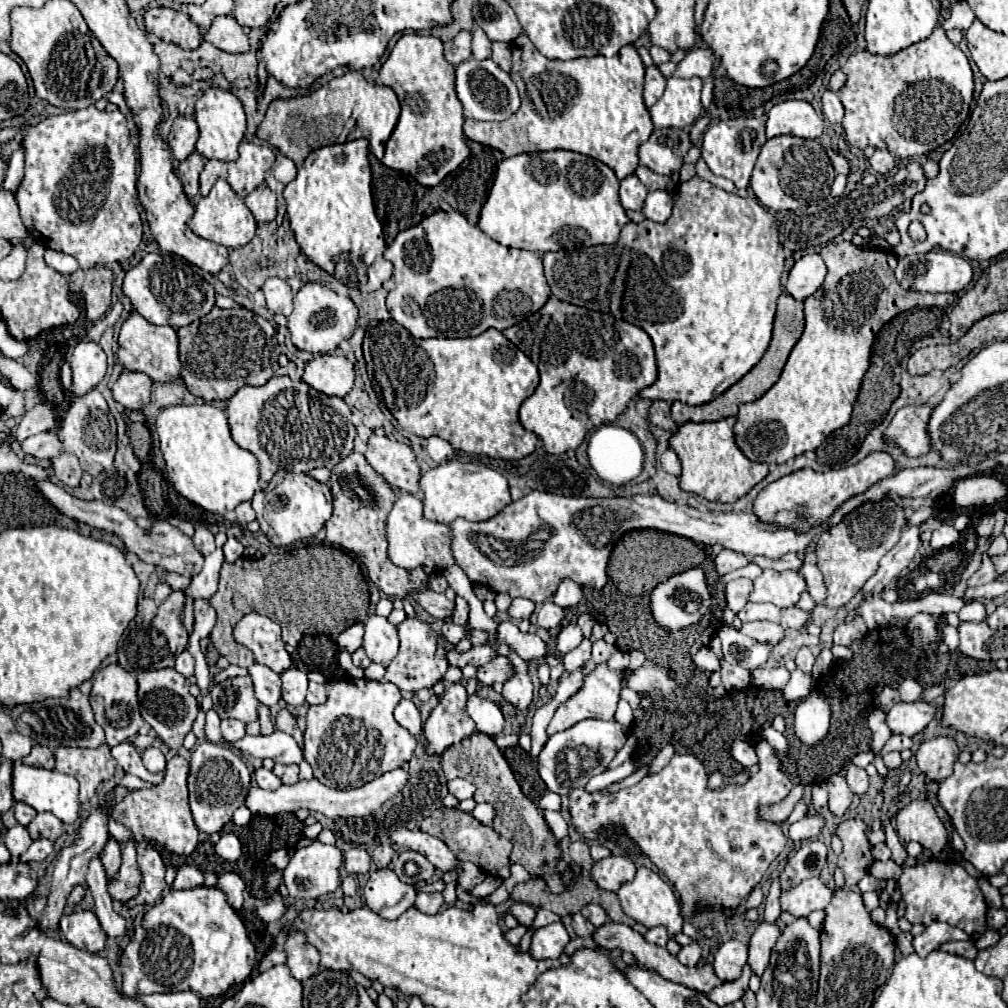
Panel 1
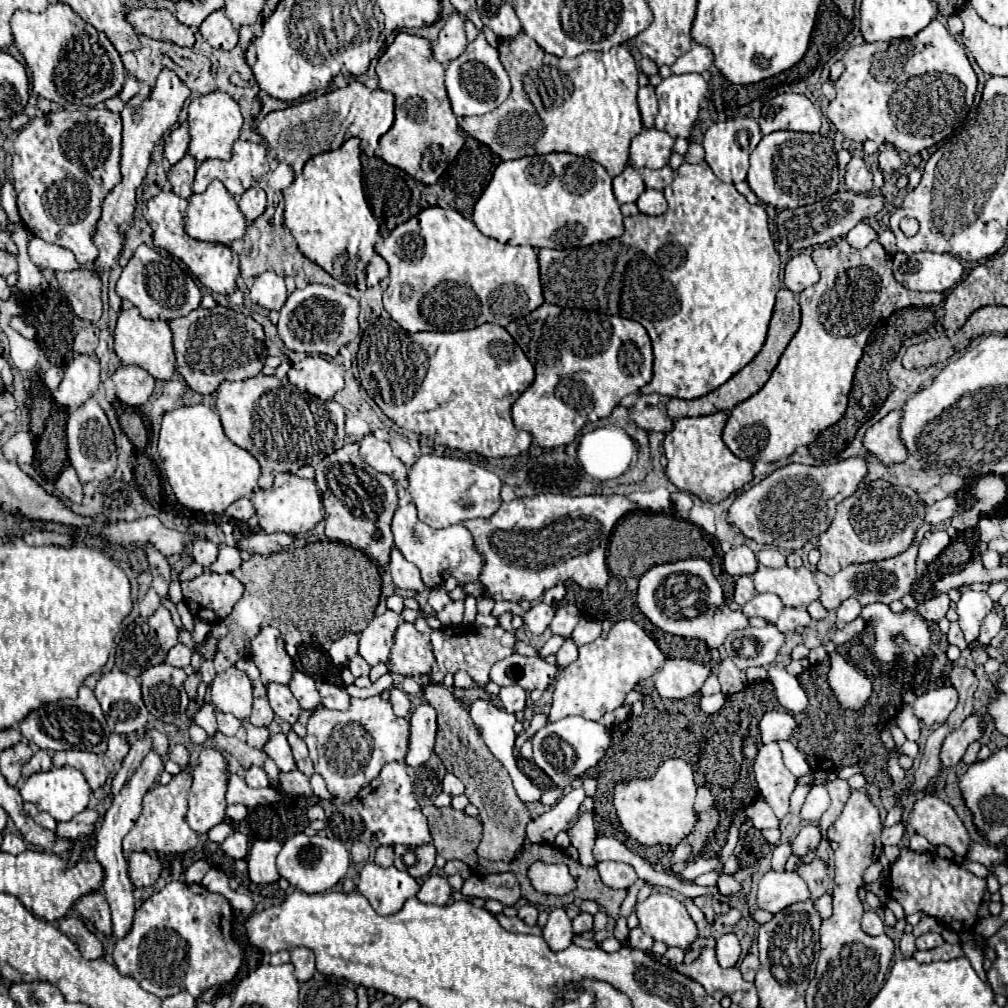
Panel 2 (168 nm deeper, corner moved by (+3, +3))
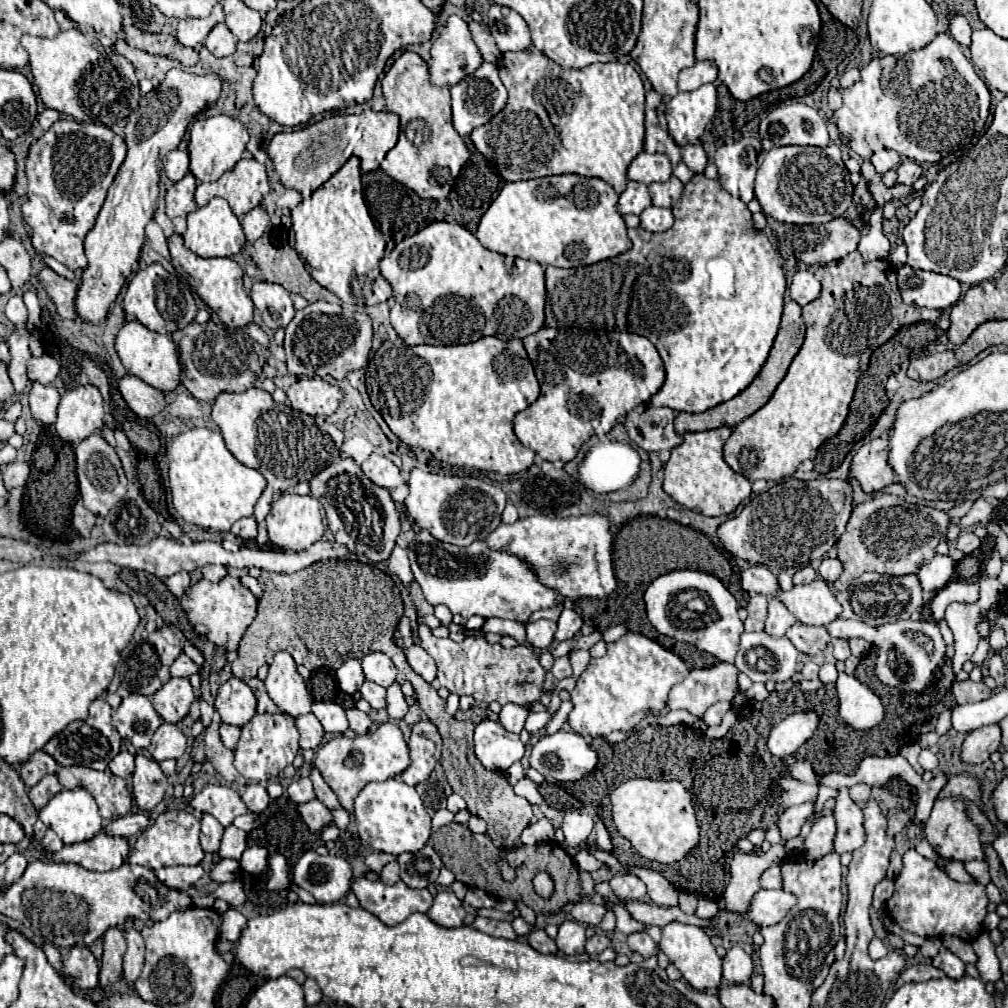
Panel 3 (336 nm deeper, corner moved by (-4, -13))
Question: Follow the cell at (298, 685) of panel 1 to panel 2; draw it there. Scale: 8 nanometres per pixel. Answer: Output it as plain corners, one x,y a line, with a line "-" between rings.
295,672
289,688
295,694
295,698
299,700
303,710
315,710
321,706
321,696
319,696
319,690
311,676
307,676
303,672

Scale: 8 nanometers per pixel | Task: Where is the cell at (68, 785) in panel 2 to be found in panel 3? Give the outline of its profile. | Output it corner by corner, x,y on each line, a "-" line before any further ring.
84,788
62,790
48,800
38,818
52,828
64,844
84,842
102,830
102,816

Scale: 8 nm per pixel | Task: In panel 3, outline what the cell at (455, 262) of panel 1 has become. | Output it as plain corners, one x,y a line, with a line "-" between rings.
434,222
414,236
404,238
390,256
382,258
380,272
390,282
396,298
390,310
390,324
408,346
470,344
484,336
496,336
498,330
502,340
512,340
534,334
544,326
544,268
536,260
516,260
486,250
472,232
456,222

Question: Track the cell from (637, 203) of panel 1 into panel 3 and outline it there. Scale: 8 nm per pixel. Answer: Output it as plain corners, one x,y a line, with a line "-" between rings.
628,182
626,190
620,194
618,200
618,212
622,216
626,214
636,214
640,216
642,210
646,210
650,206
650,194
648,194
648,186
640,184
640,182

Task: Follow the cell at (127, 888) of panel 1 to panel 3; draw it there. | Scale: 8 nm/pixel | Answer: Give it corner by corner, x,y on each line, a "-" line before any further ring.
172,866
172,868
154,870
154,874
168,888
178,888
178,890
186,892
204,874
204,870
202,870
202,866

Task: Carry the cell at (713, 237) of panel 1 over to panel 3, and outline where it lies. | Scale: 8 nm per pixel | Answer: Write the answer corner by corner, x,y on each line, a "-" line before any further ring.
694,174
692,180
684,186
684,192
682,192
678,204
672,206
672,214
674,214
676,222
668,232
654,234
654,232
646,232
644,228
628,230
628,238
632,240
634,246
623,256
610,258
604,260
604,262
598,262
598,264
590,264
590,266
582,266
582,268
568,268
568,270
558,268
558,266
548,266
546,268
546,290
548,290
546,326
563,329
606,330
606,332
634,332
634,334
646,336
656,346
656,350
660,352
660,358
662,358
664,368
666,368
666,380
664,380
662,388
652,396
652,404
654,406
668,406
676,412
684,410
684,412
698,414
698,412
706,412
706,410
734,398
736,394
740,394
744,388
750,386
750,382
762,370
780,326
787,279
784,276
782,266
780,266
780,254
770,244
766,232
756,230
752,226
752,214
746,208
746,204
742,200
736,200
734,196
730,196
720,186
718,180
708,180
704,174

